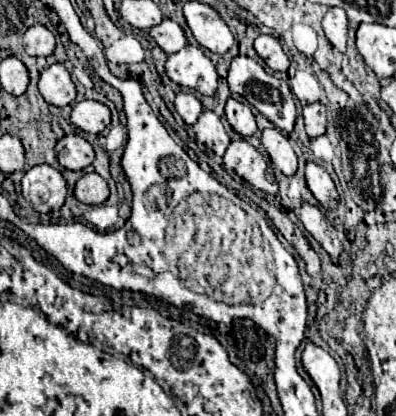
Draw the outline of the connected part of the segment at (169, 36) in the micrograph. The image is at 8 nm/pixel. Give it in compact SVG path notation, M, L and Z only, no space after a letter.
M163 18L161 24L149 28L149 34L165 54L175 54L187 44L181 26L169 18Z

